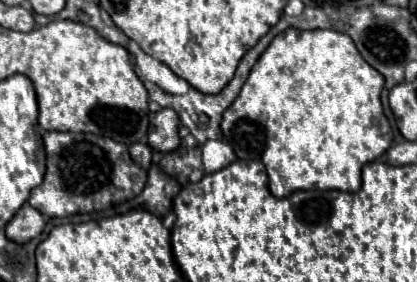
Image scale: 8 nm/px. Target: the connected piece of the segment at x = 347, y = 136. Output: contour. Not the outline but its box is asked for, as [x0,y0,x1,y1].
[224,28,392,198]

